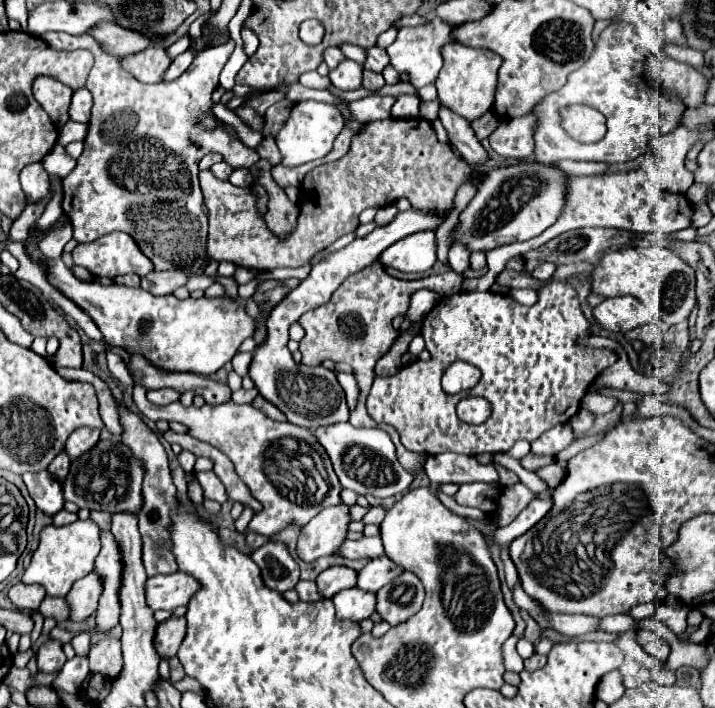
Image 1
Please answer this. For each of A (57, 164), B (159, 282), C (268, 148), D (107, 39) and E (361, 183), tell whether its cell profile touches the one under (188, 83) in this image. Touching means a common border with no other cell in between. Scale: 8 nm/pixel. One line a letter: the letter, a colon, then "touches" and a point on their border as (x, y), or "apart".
A: touches (70, 170)
B: touches (172, 270)
C: touches (257, 153)
D: touches (103, 47)
E: touches (207, 237)

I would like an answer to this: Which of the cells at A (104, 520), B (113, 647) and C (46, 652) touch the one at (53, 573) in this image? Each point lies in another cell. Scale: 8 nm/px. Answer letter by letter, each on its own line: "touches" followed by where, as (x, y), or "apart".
A: touches (96, 523)
B: apart
C: apart

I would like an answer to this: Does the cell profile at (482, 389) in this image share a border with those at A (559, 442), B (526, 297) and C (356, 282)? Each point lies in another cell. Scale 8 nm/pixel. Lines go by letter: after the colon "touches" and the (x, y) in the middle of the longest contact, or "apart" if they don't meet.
A: touches (550, 428)
B: touches (521, 303)
C: touches (365, 403)

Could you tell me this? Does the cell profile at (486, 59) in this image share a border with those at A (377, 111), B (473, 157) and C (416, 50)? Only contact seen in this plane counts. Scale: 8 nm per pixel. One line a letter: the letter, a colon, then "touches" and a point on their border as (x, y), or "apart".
A: apart
B: touches (453, 111)
C: touches (442, 60)

